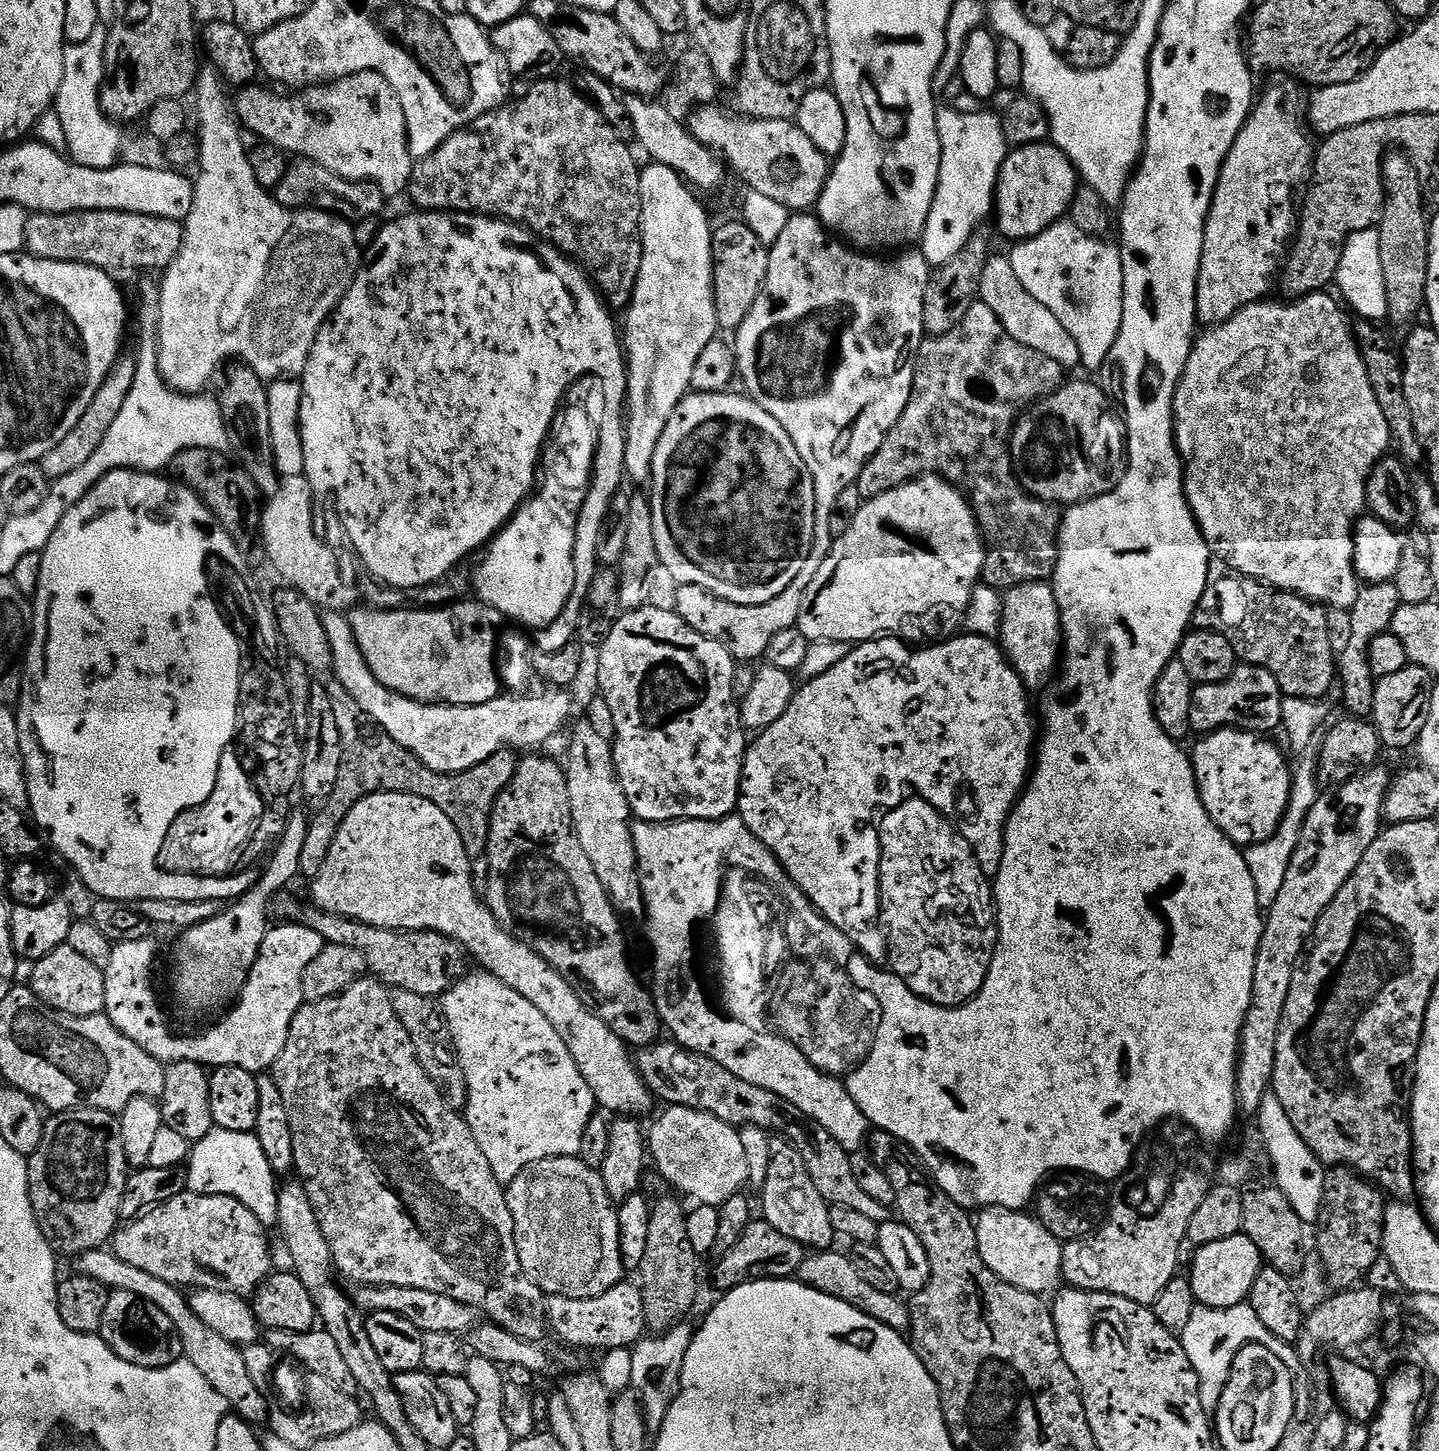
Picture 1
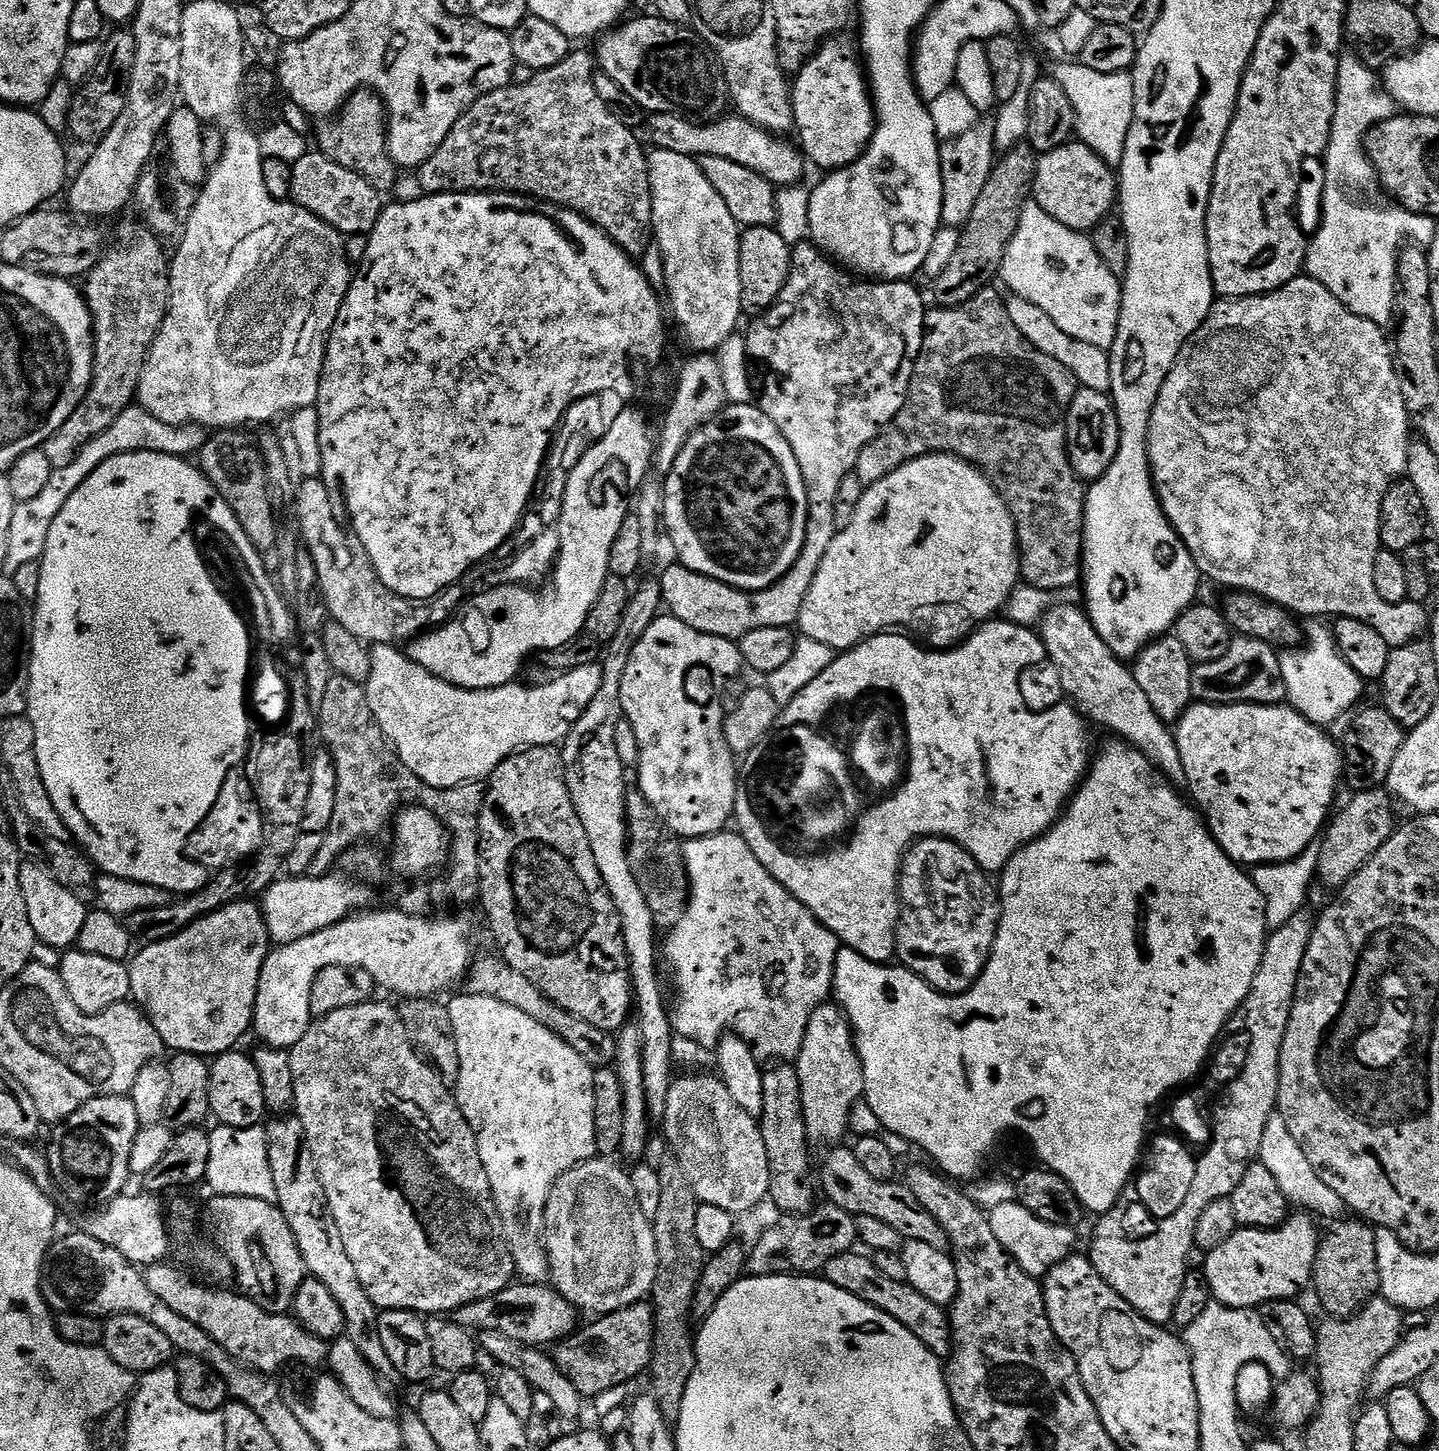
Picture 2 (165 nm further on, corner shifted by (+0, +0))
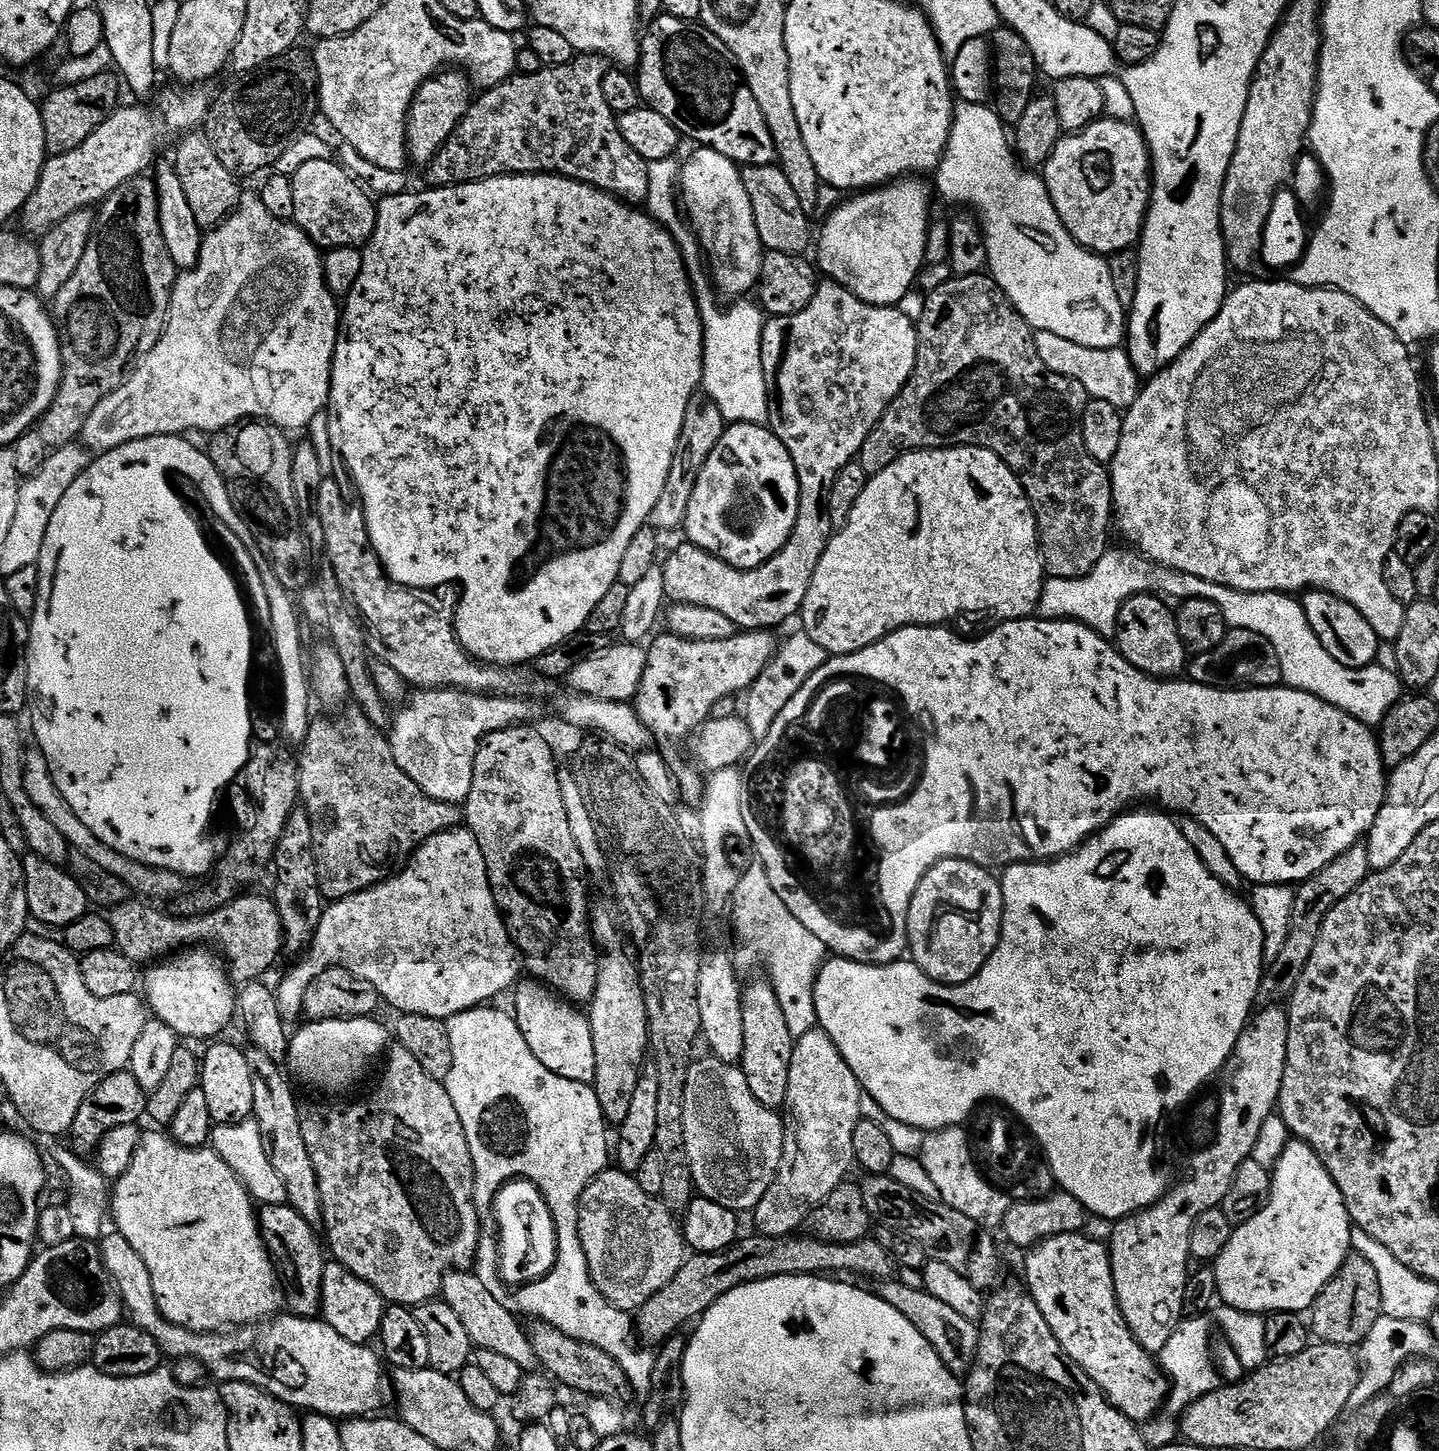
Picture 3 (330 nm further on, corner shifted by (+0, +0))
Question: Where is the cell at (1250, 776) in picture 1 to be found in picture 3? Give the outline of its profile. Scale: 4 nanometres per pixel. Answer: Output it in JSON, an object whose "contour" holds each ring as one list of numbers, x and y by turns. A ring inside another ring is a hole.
{"contour":[[1029,618,1027,620,1005,620,999,626,993,627,981,643,970,642,962,638,954,638,950,630,914,630,899,628,886,638,874,642,865,648,855,649,848,656,832,656,820,669,815,670,808,681,802,686,782,710,779,720,773,724,766,743,776,744,782,740,782,730,790,727,790,722,808,708,808,700,820,692,820,684,828,680,828,676,844,676,844,672,860,672,860,676,876,676,876,680,888,680,892,688,900,688,904,692,904,700,912,704,912,712,928,724,928,776,924,776,924,788,916,792,916,800,908,800,904,808,892,808,892,812,880,812,876,816,876,824,880,824,880,844,884,844,884,904,892,908,892,916,896,916,896,932,892,936,868,936,868,932,840,932,812,900,808,900,808,892,792,880,792,872,784,868,784,860,780,860,780,852,776,852,776,844,760,832,760,824,756,820,746,820,746,830,751,847,756,847,759,863,763,864,766,874,770,874,770,886,774,886,774,894,786,902,786,910,810,930,828,947,833,957,853,960,859,964,895,964,901,959,900,955,908,952,908,915,910,902,922,882,922,878,930,869,943,860,970,860,972,863,989,870,1003,870,1009,864,1025,862,1043,862,1057,856,1067,856,1076,851,1089,836,1101,832,1107,824,1111,824,1117,816,1129,811,1135,800,1153,800,1153,805,1167,810,1169,813,1184,812,1189,820,1196,820,1222,846,1226,846,1226,854,1238,866,1241,877,1249,880,1249,885,1257,884,1291,884,1299,886,1305,880,1318,874,1330,862,1334,862,1346,850,1361,843,1367,837,1368,831,1374,826,1374,818,1378,818,1378,810,1384,805,1384,793,1388,791,1388,776,1384,767,1384,759,1380,753,1380,742,1377,733,1371,727,1358,722,1350,714,1338,710,1338,706,1330,706,1324,697,1306,694,1297,688,1281,686,1279,688,1211,688,1208,684,1195,684,1187,678,1157,678,1139,672,1121,654,1119,648,1111,639,1097,634,1076,620,1046,620]]}

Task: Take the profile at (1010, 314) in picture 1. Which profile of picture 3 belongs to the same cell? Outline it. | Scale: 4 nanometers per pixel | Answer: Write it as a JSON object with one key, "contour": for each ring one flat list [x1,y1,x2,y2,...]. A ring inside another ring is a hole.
{"contour":[[1036,332,1035,337,1038,358,1042,358,1042,362,1050,370,1054,370,1054,374,1062,374,1062,378,1082,382,1082,390,1086,390,1091,399,1110,402,1110,406,1127,410,1139,398,1142,377,1123,347,1087,348,1049,332]]}

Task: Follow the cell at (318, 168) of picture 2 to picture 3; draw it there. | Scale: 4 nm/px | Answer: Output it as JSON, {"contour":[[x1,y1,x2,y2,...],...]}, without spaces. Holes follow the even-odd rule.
{"contour":[[337,161,307,162,292,176,294,220,322,250,363,247,377,224,377,205,371,195]]}

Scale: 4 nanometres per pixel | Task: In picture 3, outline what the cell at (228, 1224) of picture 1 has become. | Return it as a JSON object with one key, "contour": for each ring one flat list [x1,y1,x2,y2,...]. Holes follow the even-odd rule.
{"contour":[[270,1204,261,1207,258,1212,260,1233,264,1235,264,1244,282,1277,282,1287,286,1297,286,1308,293,1316,316,1318,321,1315,322,1276,326,1263,326,1248,318,1237,317,1229,302,1218,287,1204]]}

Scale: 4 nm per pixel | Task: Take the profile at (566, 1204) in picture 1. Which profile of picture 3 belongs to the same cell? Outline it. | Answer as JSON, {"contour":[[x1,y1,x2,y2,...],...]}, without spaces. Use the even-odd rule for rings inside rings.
{"contour":[[605,1170,592,1180,580,1199,578,1230,592,1283,613,1306,629,1314,635,1313,643,1304,650,1302,654,1294,665,1288,674,1274,682,1270,686,1259,681,1221,659,1196,646,1194,646,1190,638,1186,635,1175,627,1172]]}

